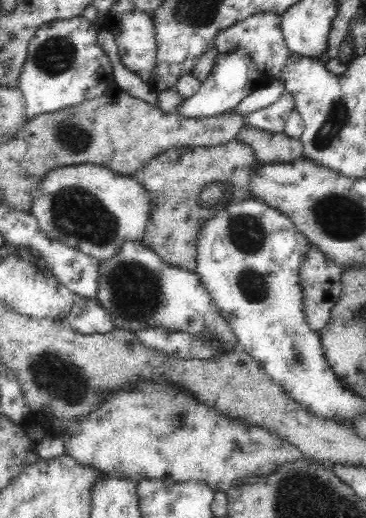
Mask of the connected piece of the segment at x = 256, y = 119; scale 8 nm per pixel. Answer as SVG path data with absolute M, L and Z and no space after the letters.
M281 89L278 100L260 110L251 112L246 117L250 127L269 133L282 133L288 115L295 110L295 100L292 94Z

